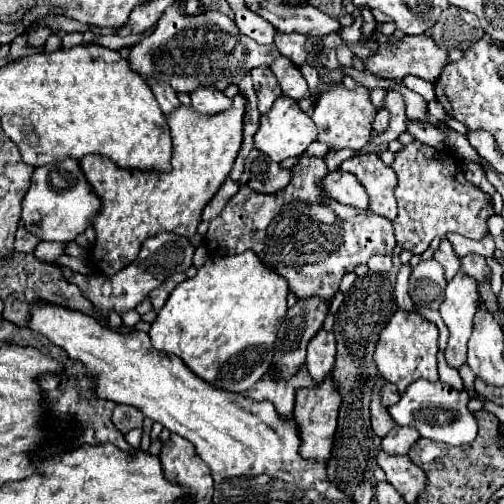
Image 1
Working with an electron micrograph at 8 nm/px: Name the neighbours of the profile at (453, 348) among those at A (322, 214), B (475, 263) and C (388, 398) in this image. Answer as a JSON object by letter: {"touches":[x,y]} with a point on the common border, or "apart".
{"A":"apart","B":{"touches":[470,275]},"C":"apart"}

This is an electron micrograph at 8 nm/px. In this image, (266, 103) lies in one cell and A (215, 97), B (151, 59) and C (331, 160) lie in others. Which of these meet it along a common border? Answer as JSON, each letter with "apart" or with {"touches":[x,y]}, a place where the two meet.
{"A":"apart","B":{"touches":[260,66]},"C":"apart"}

